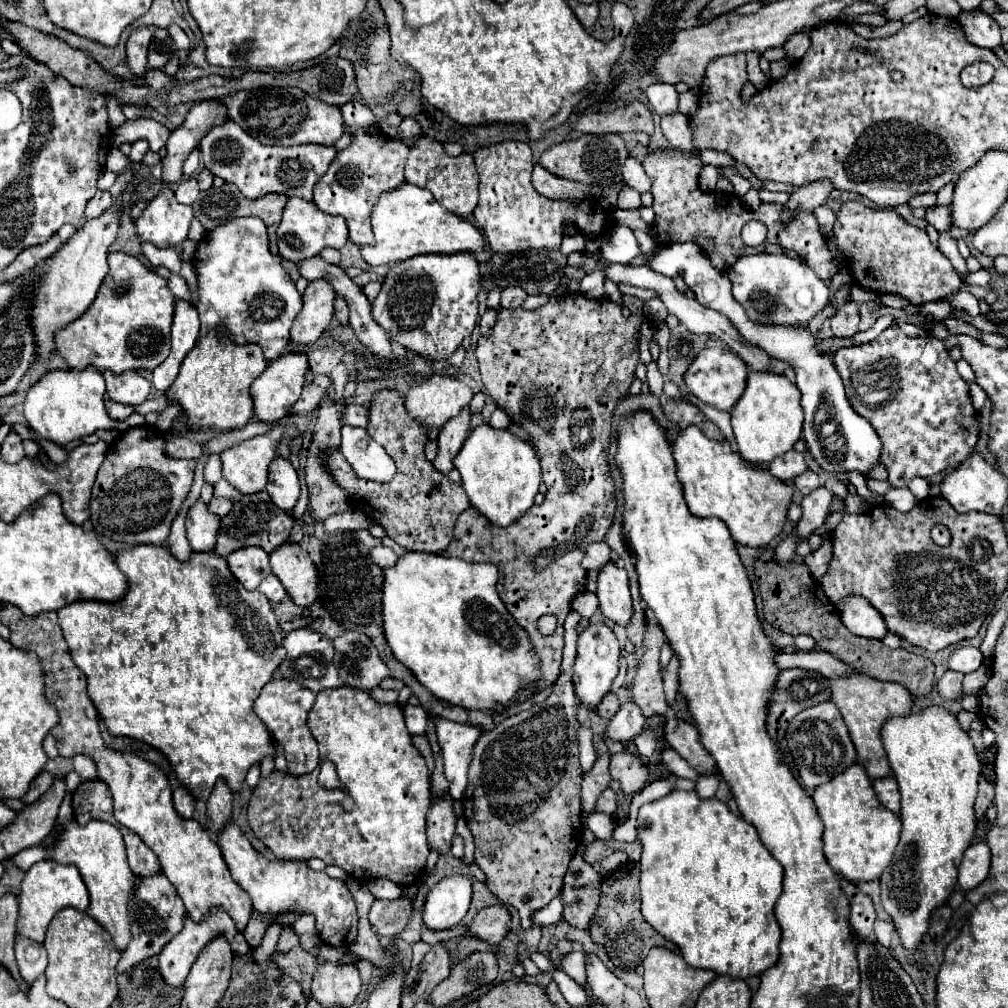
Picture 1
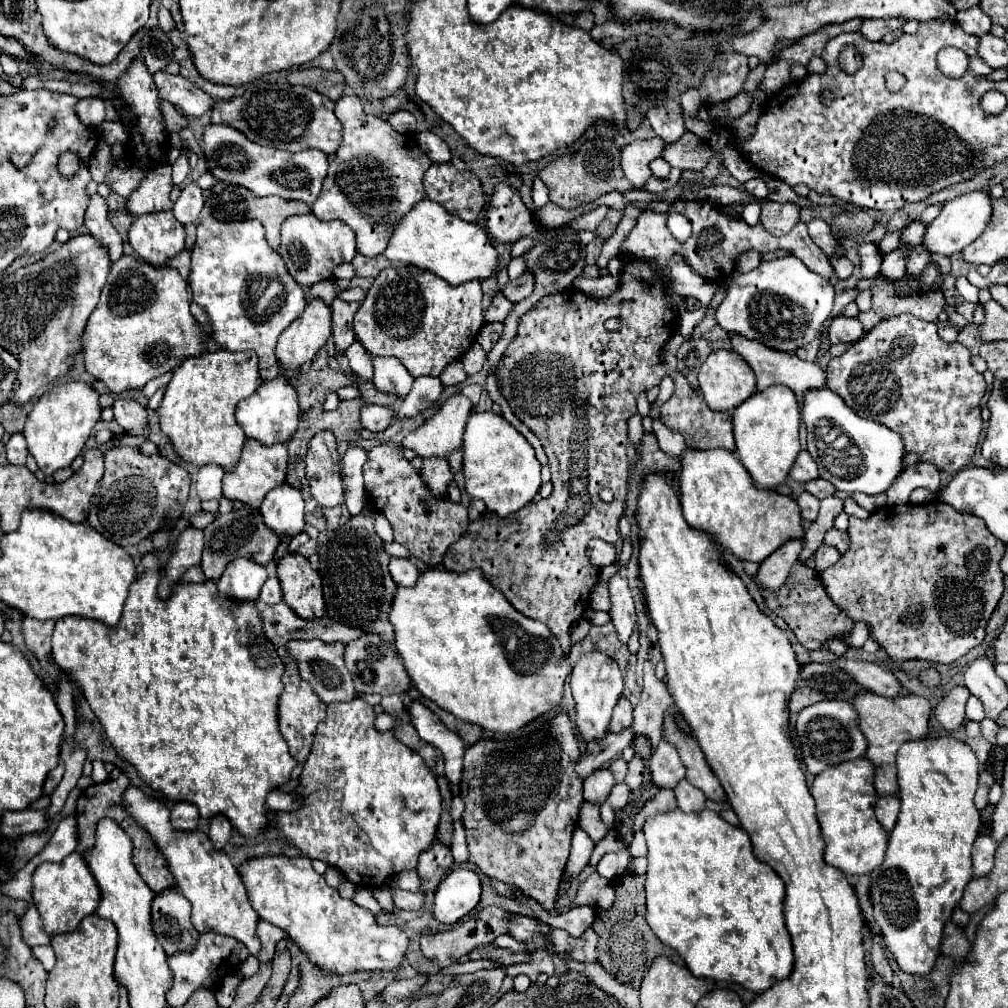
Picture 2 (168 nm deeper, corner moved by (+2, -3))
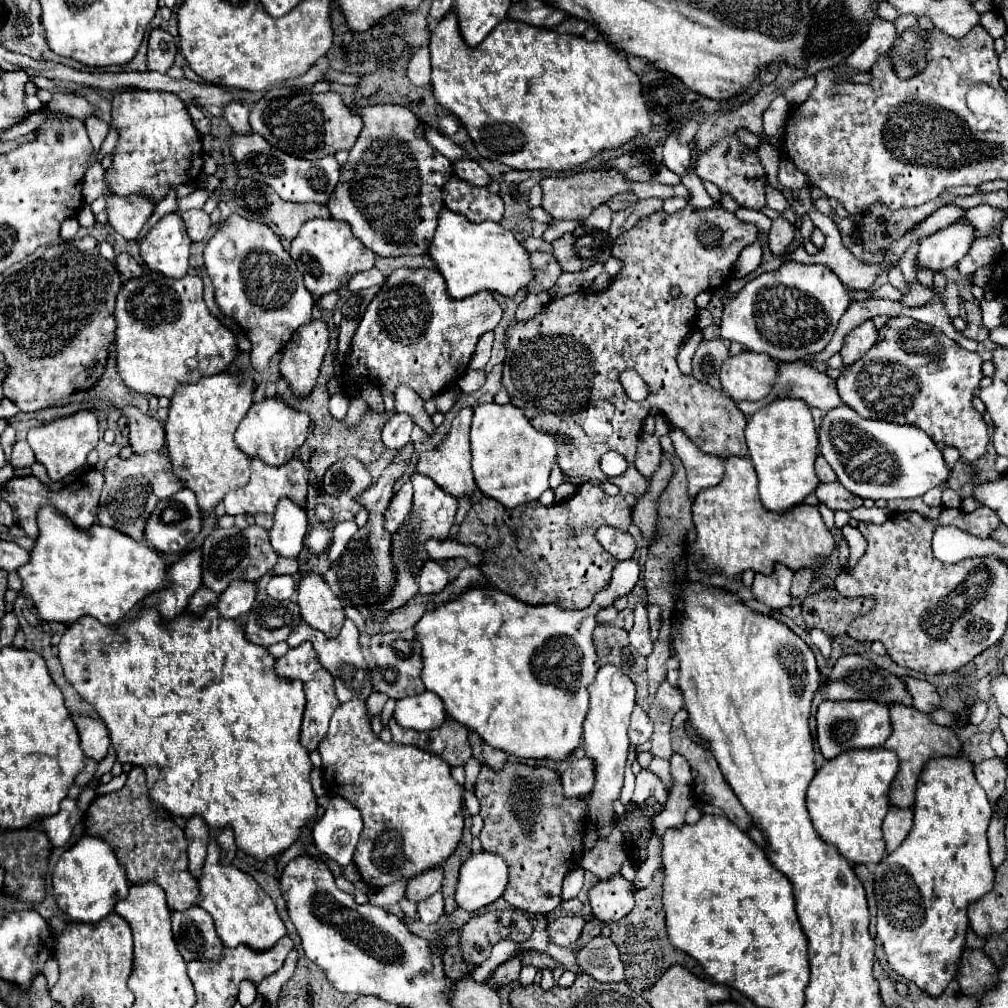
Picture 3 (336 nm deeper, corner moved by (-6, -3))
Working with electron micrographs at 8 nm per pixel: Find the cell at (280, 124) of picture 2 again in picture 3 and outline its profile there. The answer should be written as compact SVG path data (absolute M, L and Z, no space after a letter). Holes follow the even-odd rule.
M272 87L254 107L250 109L250 125L254 133L262 135L272 147L300 157L300 159L322 159L334 155L340 149L350 151L362 131L362 119L354 115L338 93L312 93L310 89Z

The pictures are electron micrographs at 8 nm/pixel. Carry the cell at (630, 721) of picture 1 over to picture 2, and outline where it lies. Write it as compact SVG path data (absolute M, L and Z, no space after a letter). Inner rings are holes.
M628 729L620 733L608 733L602 741L594 739L592 743L586 743L586 753L576 763L576 773L580 777L586 777L588 773L604 767L608 761L620 755L622 749L632 743L632 739L634 739L634 733Z

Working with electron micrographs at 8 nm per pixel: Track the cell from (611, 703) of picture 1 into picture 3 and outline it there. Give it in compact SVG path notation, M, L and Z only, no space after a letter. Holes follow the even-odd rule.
M634 707L634 713L632 713L632 721L630 721L630 743L632 745L642 745L646 741L650 741L654 733L654 727L652 727L652 721L648 717L648 713L642 709L642 707Z

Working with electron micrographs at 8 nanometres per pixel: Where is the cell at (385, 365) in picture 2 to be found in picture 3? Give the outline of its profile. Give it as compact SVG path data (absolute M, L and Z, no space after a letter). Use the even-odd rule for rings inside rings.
M398 387L394 399L396 399L396 411L408 413L412 417L414 425L424 429L428 435L432 435L436 431L436 425L432 423L432 417L426 413L424 401L416 395L416 391L412 391L410 387Z

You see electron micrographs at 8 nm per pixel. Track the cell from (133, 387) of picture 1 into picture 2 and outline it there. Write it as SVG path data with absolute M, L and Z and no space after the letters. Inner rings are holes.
M118 397L112 405L114 409L114 419L118 425L130 433L130 435L144 435L148 437L148 423L146 423L146 409L130 397Z

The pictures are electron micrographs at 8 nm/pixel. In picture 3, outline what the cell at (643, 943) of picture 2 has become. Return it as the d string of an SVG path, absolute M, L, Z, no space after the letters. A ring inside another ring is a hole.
M658 869L654 873L652 885L642 891L636 891L636 907L624 919L608 923L608 927L612 931L612 941L616 943L616 947L622 953L622 961L626 967L626 981L634 991L652 987L670 965L678 965L678 963L682 967L686 967L688 971L692 971L694 975L698 975L700 979L708 979L704 969L700 967L700 963L696 959L692 959L690 955L686 955L684 951L678 951L676 947L672 947L672 943L668 939L664 911L662 911L662 879L664 879L664 871Z

